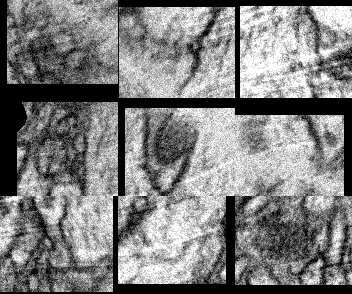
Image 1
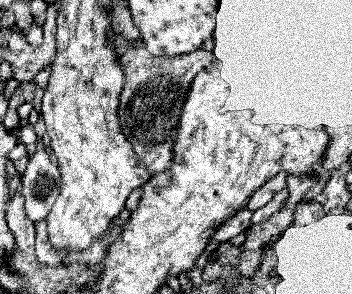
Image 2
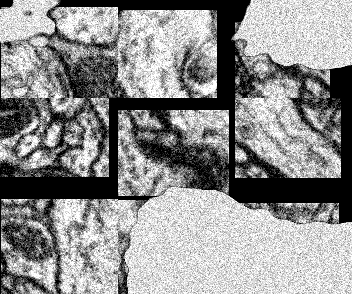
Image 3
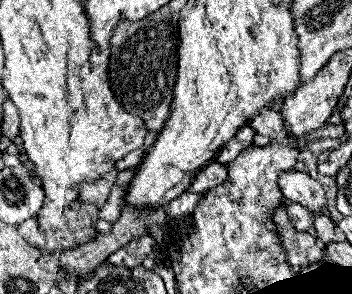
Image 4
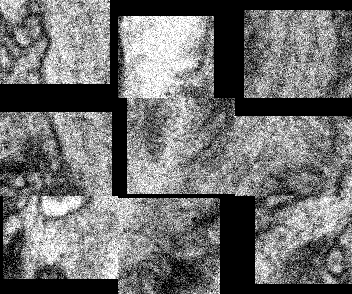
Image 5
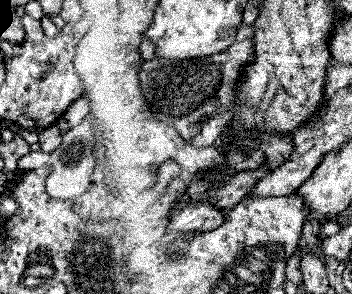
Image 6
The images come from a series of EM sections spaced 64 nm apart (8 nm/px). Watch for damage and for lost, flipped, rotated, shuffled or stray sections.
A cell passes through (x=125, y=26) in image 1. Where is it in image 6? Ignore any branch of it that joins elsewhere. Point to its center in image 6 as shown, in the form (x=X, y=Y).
(x=147, y=49)

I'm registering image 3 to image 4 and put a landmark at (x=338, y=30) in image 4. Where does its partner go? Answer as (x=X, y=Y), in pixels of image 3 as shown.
(x=24, y=264)

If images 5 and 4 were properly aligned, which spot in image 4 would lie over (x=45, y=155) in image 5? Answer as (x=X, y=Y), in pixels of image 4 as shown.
(x=7, y=137)

